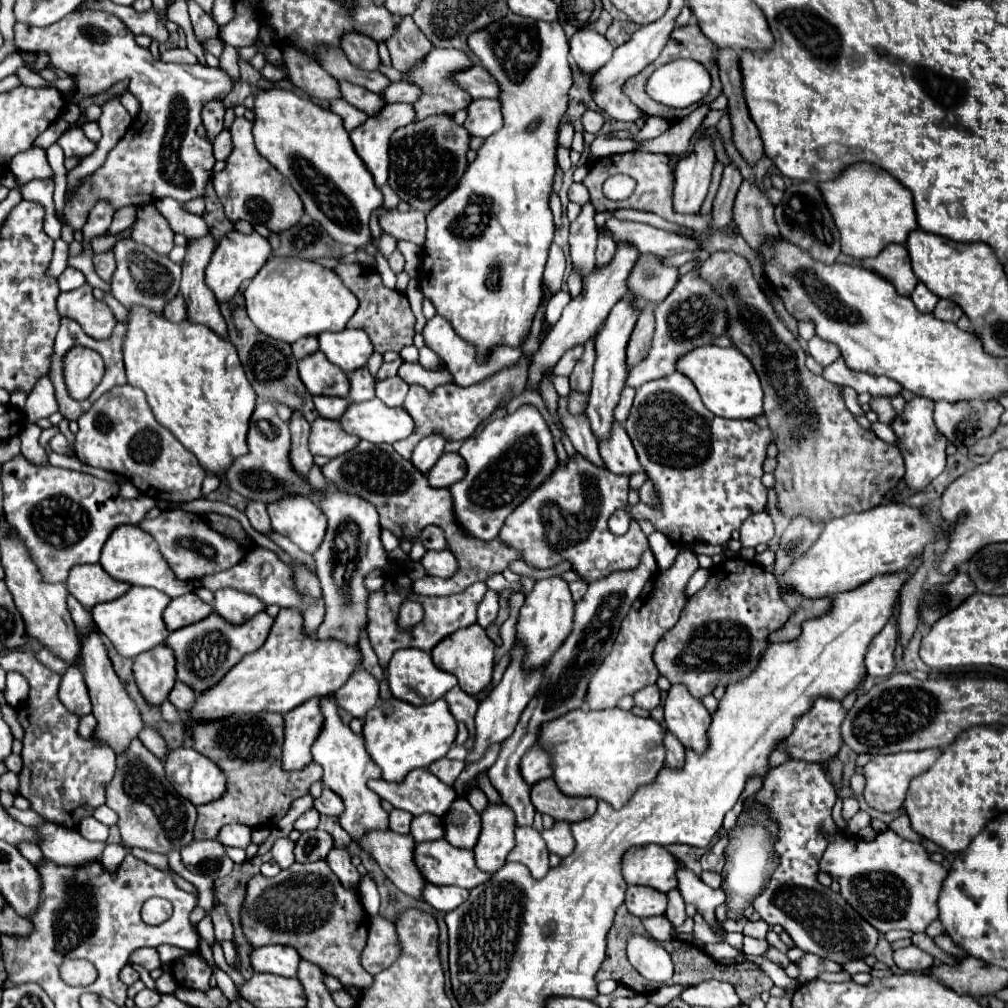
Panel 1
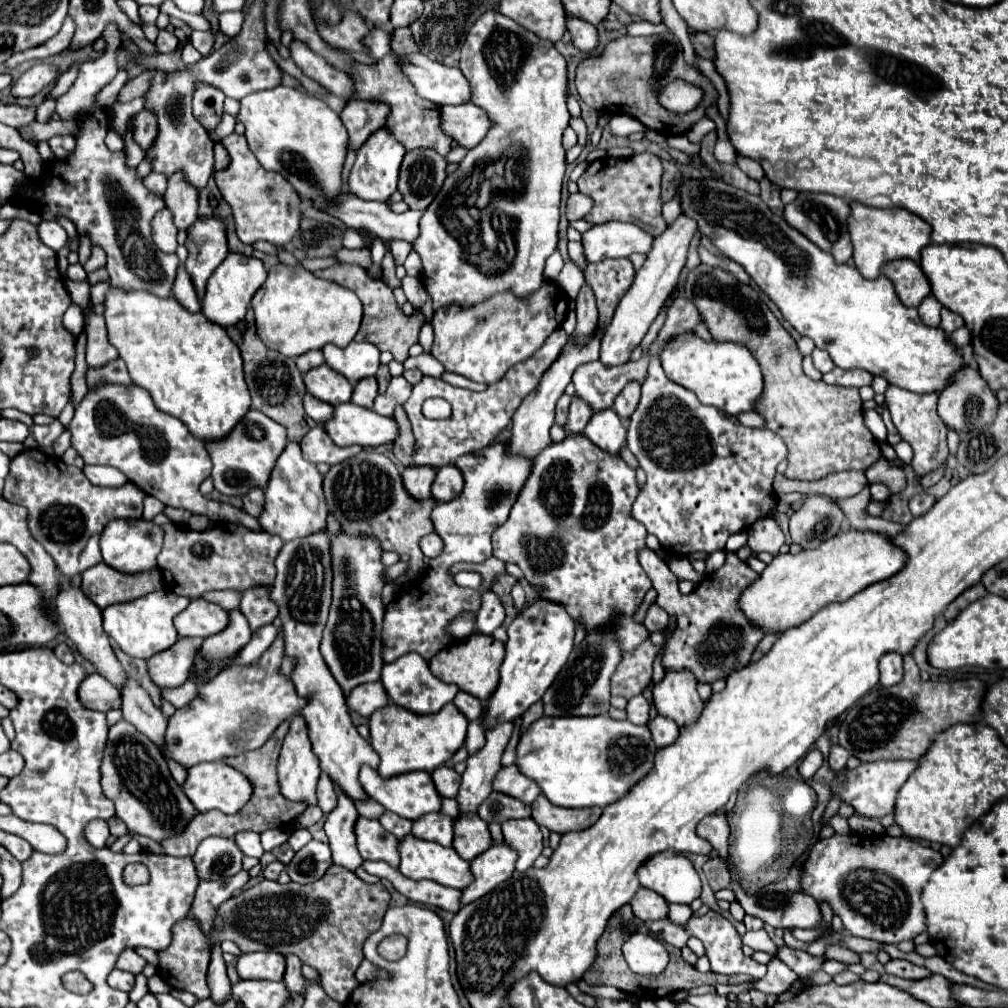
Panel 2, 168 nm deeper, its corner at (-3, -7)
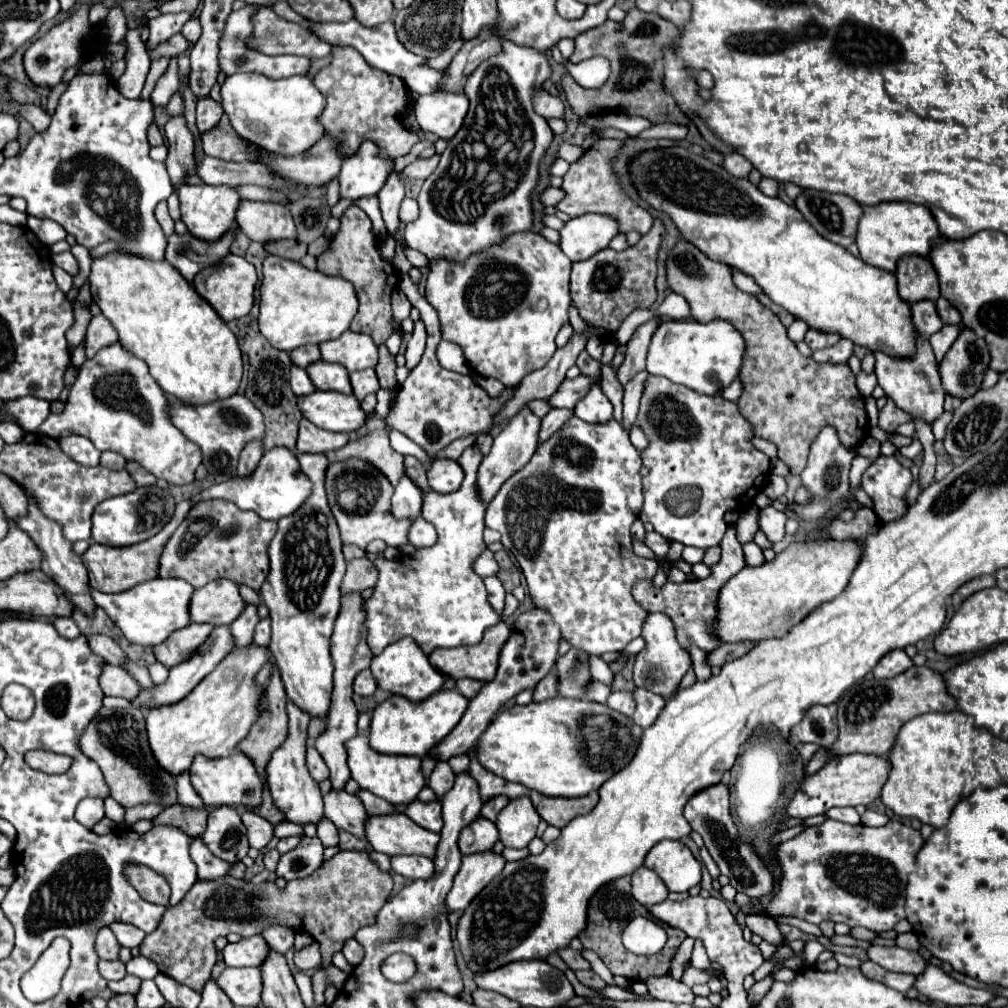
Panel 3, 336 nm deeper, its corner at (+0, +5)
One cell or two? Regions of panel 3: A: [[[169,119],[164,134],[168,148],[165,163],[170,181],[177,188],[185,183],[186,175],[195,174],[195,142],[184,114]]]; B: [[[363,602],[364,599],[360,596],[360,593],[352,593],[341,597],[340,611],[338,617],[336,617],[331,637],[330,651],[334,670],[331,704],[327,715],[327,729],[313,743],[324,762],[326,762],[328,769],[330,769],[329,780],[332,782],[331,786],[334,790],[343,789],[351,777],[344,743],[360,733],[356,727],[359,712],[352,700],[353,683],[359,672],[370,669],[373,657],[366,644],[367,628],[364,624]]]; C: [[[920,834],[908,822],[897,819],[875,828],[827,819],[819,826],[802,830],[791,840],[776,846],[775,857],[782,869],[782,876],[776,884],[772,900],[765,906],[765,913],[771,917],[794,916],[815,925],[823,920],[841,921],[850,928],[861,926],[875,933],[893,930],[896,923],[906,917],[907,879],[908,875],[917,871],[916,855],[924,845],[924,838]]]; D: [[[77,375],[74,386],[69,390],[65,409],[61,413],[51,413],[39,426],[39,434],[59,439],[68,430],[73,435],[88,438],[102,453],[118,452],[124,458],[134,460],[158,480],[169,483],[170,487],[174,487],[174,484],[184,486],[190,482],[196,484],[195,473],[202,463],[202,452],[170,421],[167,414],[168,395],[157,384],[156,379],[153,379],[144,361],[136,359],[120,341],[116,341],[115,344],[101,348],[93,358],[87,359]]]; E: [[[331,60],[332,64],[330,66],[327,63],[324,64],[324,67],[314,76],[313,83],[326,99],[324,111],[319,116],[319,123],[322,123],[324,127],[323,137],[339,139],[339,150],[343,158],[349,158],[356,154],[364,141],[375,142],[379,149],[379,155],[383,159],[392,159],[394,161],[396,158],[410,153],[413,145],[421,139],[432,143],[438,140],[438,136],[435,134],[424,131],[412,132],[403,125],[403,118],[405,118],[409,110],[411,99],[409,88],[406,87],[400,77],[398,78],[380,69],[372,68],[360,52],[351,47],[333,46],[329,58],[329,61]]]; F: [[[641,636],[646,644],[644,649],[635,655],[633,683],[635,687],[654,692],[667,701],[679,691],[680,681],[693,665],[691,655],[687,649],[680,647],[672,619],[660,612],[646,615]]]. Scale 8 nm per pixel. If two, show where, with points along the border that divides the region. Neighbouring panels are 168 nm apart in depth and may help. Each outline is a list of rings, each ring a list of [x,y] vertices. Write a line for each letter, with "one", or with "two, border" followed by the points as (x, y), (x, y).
A: one
B: one
C: one
D: one
E: one
F: one

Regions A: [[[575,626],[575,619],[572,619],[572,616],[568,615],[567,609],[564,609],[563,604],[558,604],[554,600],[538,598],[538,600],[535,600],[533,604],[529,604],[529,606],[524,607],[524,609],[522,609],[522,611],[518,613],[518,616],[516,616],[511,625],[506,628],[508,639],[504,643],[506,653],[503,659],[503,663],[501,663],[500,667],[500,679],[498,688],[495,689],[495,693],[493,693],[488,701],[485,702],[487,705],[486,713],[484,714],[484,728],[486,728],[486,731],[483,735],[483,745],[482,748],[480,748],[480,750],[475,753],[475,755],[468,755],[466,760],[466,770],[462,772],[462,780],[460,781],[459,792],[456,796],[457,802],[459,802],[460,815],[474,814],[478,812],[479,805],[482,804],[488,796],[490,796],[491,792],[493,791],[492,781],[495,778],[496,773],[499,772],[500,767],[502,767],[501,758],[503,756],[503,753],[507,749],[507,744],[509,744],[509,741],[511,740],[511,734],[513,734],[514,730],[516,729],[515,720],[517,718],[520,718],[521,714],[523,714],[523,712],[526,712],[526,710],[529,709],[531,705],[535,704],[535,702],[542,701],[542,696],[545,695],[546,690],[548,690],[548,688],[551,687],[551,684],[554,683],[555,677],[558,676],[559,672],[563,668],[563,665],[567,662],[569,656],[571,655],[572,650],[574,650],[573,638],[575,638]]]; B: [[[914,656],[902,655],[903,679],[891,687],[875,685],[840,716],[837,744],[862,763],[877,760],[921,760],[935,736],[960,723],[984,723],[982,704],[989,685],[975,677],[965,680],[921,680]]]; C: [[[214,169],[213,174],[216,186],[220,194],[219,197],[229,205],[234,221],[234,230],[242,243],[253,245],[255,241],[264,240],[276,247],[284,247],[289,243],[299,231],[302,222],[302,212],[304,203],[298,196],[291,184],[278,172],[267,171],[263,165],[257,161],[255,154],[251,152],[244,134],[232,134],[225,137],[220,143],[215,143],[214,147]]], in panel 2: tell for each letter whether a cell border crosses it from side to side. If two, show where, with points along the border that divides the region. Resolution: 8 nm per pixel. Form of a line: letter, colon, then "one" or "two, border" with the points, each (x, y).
A: two, border (514, 720), (500, 722), (486, 728)
B: one
C: two, border (219, 143), (227, 151), (229, 163), (216, 171)

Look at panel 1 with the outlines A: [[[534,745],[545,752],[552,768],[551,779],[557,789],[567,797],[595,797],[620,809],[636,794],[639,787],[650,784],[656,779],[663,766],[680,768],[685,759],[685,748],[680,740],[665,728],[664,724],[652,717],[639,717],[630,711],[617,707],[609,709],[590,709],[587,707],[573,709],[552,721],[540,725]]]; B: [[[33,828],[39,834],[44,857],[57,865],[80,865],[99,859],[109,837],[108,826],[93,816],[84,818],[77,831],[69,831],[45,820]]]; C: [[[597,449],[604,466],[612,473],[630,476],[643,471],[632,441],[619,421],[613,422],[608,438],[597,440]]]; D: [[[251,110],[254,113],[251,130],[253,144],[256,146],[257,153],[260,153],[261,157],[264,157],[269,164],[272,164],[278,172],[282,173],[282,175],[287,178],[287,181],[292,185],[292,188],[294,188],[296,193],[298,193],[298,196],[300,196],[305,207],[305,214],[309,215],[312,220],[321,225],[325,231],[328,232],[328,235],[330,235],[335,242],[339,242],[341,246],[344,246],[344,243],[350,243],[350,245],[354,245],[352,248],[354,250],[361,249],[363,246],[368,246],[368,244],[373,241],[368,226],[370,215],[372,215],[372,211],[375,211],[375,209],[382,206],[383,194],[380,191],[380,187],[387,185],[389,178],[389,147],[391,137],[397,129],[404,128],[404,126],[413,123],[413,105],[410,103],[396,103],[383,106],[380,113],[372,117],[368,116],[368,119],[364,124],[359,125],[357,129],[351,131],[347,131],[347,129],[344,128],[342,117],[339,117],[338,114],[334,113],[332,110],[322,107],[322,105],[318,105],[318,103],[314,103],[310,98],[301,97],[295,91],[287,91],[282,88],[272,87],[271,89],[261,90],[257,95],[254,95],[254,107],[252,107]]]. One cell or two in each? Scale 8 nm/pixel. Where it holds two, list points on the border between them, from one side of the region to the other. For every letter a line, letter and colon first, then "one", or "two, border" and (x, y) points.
A: two, border (665, 728), (662, 742), (665, 765)
B: two, border (77, 831), (88, 840), (105, 842)
C: one
D: two, border (349, 131), (348, 136), (356, 155), (379, 188)

